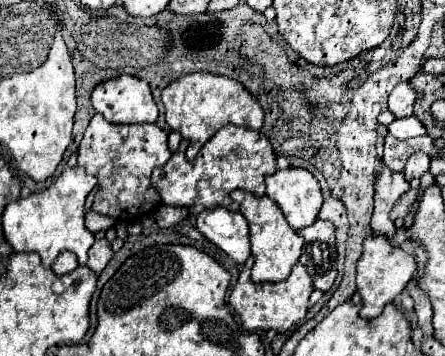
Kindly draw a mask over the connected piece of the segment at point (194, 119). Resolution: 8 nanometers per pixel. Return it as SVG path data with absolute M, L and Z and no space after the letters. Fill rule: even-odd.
M196 72L178 78L170 86L162 90L162 104L166 108L166 124L170 130L180 132L184 140L190 142L186 150L186 158L194 160L200 148L226 124L236 124L244 126L250 130L260 130L264 112L262 106L254 100L250 92L244 90L242 84L236 80L224 78L224 76L214 76L208 72Z

